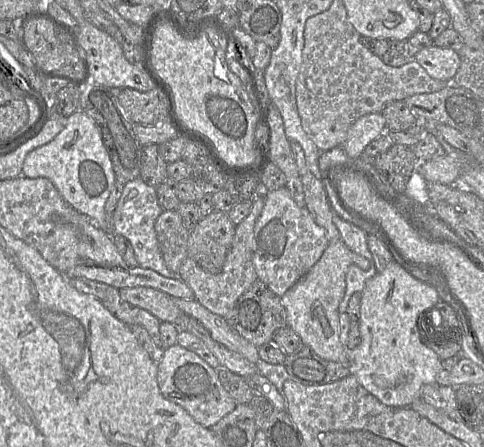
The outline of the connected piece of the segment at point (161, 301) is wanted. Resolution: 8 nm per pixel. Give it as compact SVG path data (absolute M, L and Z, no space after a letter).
M124 288L119 294L124 301L150 312L161 322L177 324L177 319L184 314L174 302L177 298L153 288Z

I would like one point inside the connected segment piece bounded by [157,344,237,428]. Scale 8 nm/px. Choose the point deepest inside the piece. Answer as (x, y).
(185, 379)

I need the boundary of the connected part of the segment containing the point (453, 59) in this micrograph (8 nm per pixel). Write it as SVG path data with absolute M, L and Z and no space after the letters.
M435 45L418 51L414 56L414 60L425 69L431 78L447 83L452 83L452 78L460 66L458 52Z

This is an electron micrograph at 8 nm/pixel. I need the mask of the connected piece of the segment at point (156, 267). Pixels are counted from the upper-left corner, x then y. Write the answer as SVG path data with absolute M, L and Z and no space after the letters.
M140 178L129 181L124 186L122 195L112 216L112 233L116 235L121 235L130 242L134 251L135 258L138 262L138 267L154 270L158 274L169 279L182 280L178 273L172 272L167 267L157 239L155 222L163 211L164 210L158 202L156 187L147 185Z

